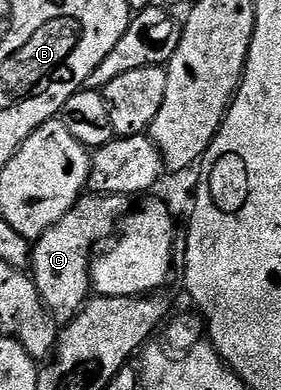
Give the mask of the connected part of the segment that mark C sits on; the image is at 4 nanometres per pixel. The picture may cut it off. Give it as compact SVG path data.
M90 192L80 197L59 223L43 231L43 235L32 242L31 276L54 321L72 321L90 300L91 270L95 260L93 248L100 241L108 242L118 232L119 223L124 222L130 209L130 198Z

